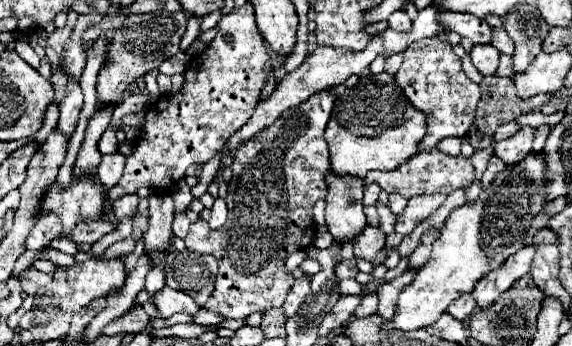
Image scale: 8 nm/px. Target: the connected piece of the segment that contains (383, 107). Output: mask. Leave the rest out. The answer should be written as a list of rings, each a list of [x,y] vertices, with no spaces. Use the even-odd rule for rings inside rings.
[[[382,72],[360,78],[356,86],[346,88],[346,92],[336,98],[330,122],[324,130],[332,174],[362,178],[368,170],[394,170],[418,152],[416,144],[424,134],[424,114],[412,110],[404,92],[394,82],[394,76]]]

